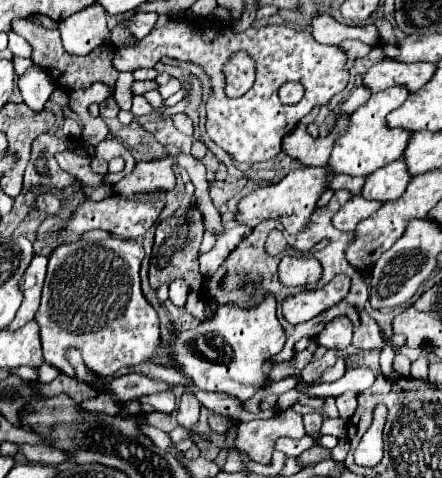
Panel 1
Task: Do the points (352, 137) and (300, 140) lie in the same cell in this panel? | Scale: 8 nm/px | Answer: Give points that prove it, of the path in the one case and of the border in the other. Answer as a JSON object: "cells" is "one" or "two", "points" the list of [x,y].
{"cells":"two","points":[[327,166],[331,146],[334,144],[335,138],[347,127],[350,115]]}

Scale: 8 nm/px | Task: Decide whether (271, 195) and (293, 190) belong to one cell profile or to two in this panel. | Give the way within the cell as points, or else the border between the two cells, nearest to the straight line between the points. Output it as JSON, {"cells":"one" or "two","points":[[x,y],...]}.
{"cells":"one","points":[[283,197]]}

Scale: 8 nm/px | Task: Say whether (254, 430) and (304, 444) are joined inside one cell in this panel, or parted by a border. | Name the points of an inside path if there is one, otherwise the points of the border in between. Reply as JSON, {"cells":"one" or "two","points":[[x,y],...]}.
{"cells":"two","points":[[275,451],[275,444],[279,438],[302,438],[305,434]]}

